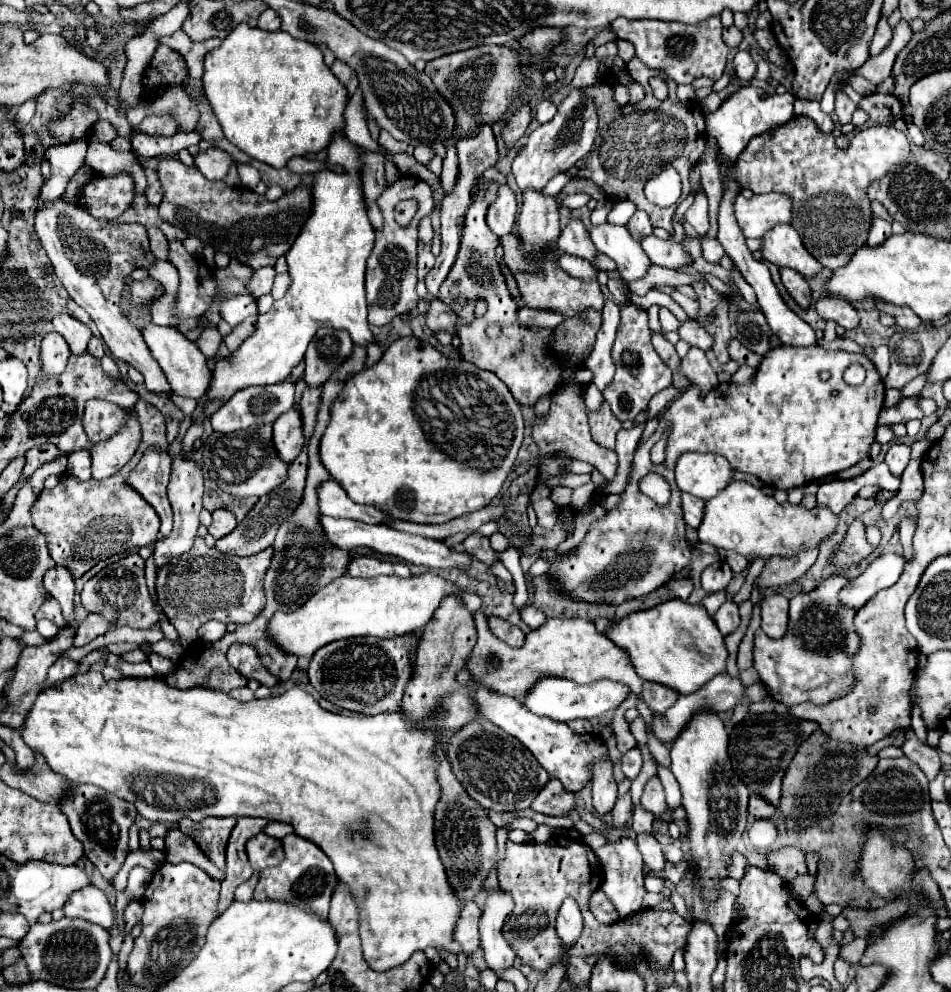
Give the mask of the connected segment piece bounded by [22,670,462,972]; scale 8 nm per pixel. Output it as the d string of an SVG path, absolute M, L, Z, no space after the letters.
M88 670L86 674L76 674L64 682L58 682L54 686L44 688L32 710L28 710L28 718L22 726L22 738L32 748L32 752L40 754L48 766L56 772L66 776L72 784L94 784L110 794L116 794L122 800L128 800L136 806L138 814L142 818L148 818L152 822L166 822L166 824L178 824L180 818L192 818L196 822L208 818L208 816L260 816L266 820L278 820L292 824L294 832L302 838L310 838L316 842L326 856L332 860L336 876L340 882L344 882L356 898L356 904L360 906L360 938L362 938L362 950L368 966L376 972L384 972L388 968L396 968L404 964L416 950L432 948L446 948L452 954L460 954L460 944L452 938L452 930L458 922L462 904L454 896L446 870L438 858L436 846L434 846L434 806L440 798L440 788L436 782L436 762L432 756L432 750L436 748L436 730L434 722L424 724L422 728L412 728L404 724L400 712L384 712L378 716L340 716L326 712L318 706L318 702L300 688L290 688L282 696L270 696L264 700L250 700L250 702L238 702L230 698L222 690L212 690L204 686L192 686L186 690L168 686L162 678L120 678L120 680L106 680L102 672Z

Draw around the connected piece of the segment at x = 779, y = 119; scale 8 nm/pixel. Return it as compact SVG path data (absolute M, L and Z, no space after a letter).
M744 86L742 90L732 94L714 114L708 116L706 130L708 130L708 134L712 134L718 140L718 148L720 148L718 152L728 162L732 162L746 148L746 144L752 136L758 136L792 118L794 118L794 94L792 92L786 92L780 96L776 92L766 92L762 88Z

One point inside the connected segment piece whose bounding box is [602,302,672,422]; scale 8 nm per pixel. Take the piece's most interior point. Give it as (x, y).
(640, 373)

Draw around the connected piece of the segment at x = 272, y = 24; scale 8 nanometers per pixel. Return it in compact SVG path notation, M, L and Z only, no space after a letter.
M266 8L264 12L262 12L262 16L260 16L260 20L258 20L258 28L262 28L262 30L266 30L266 32L276 32L276 30L280 30L280 16L276 14L276 10L272 10L272 8Z

